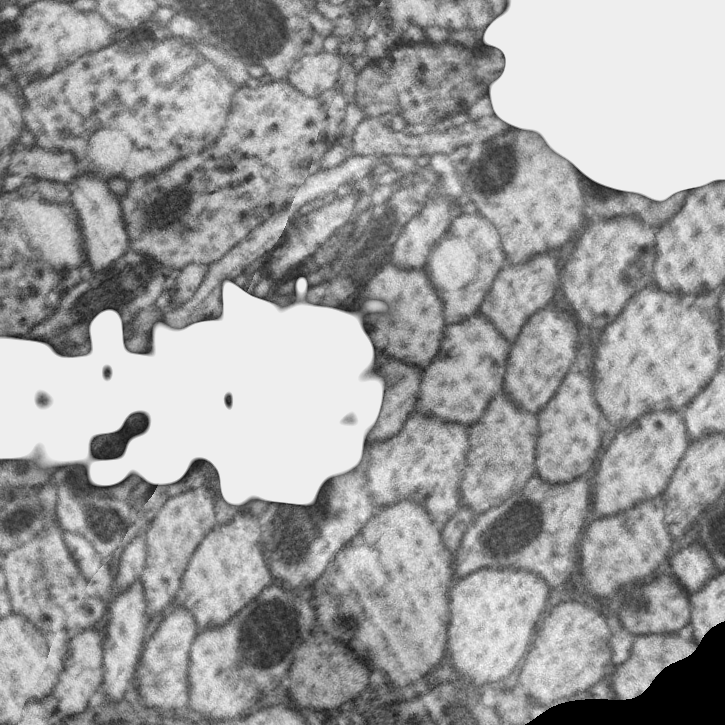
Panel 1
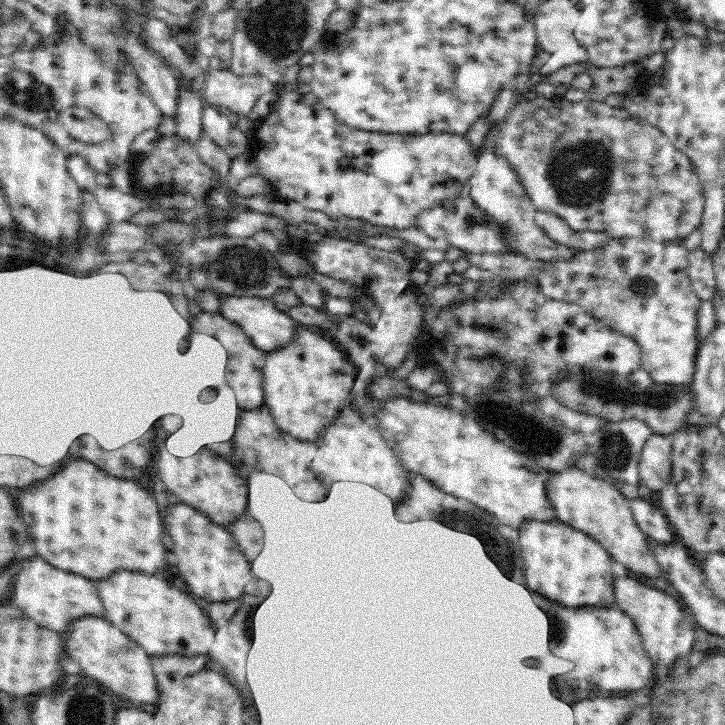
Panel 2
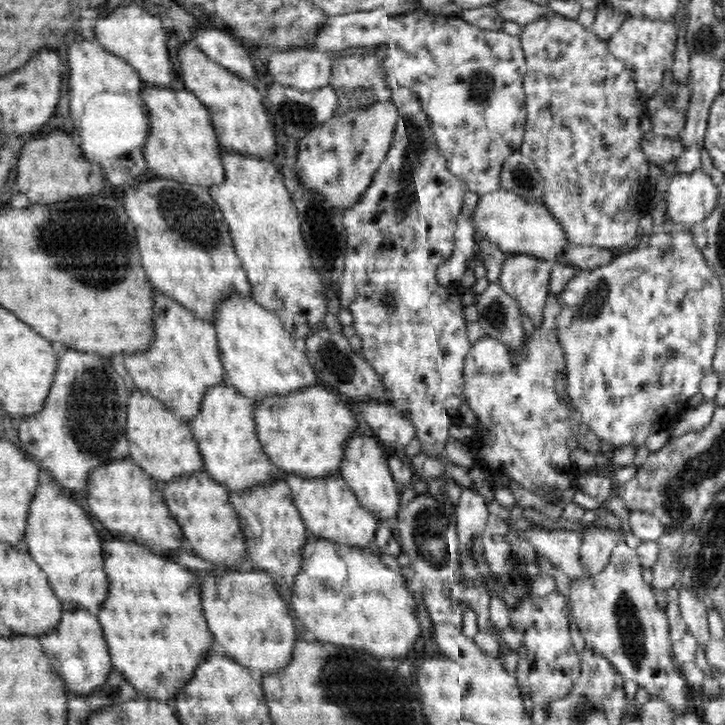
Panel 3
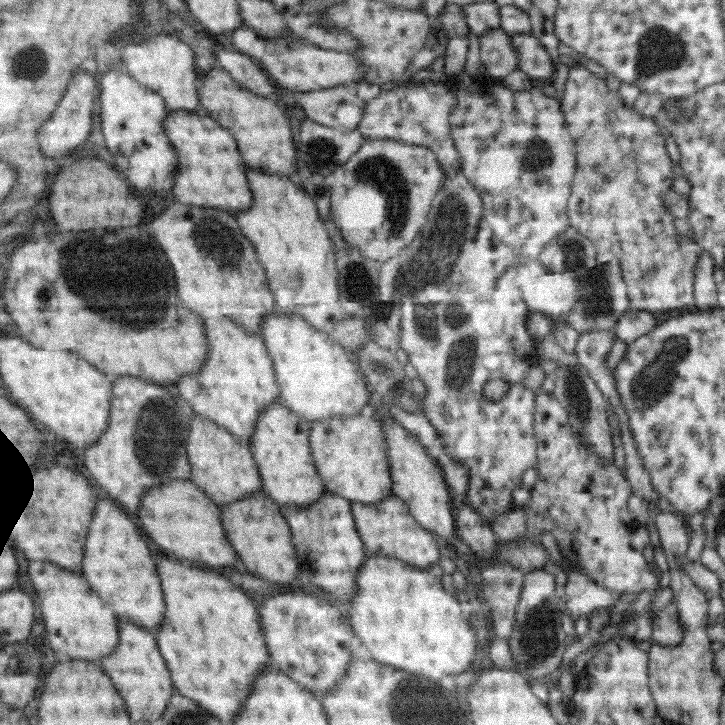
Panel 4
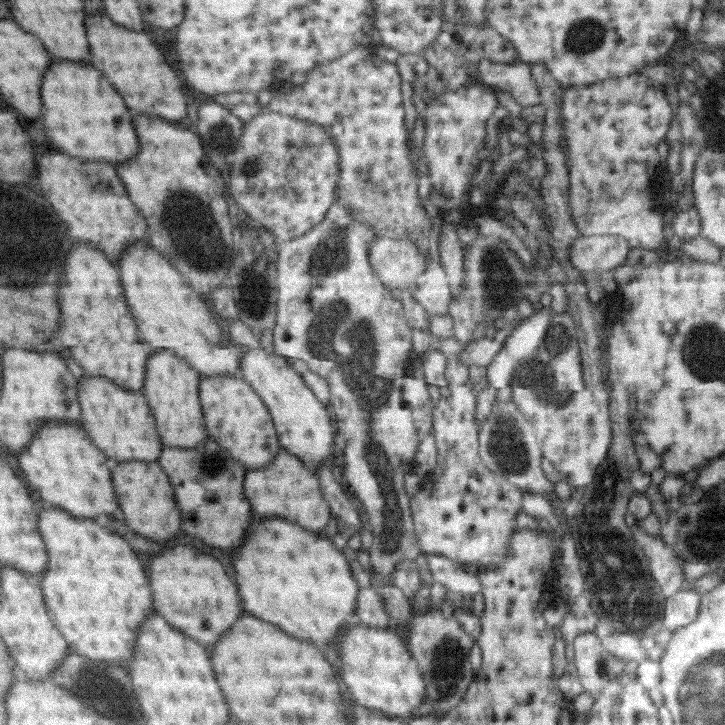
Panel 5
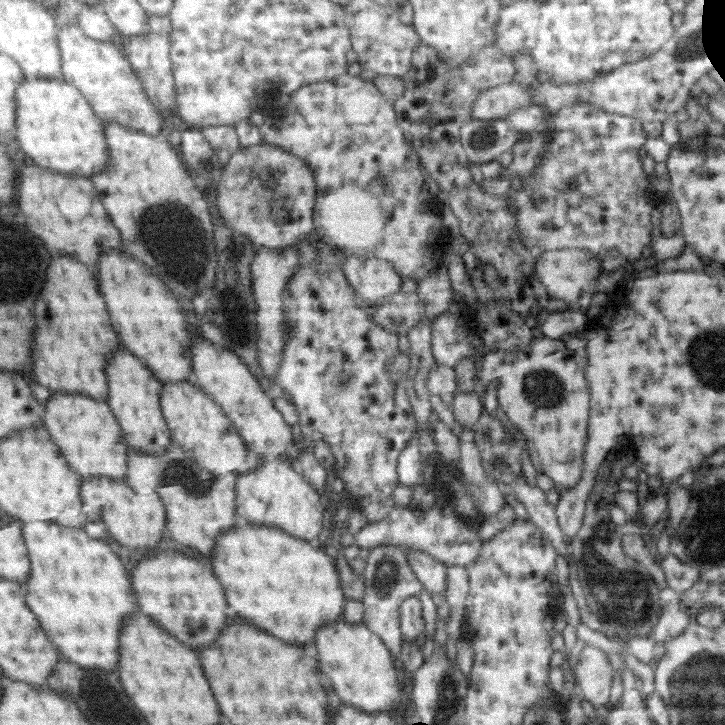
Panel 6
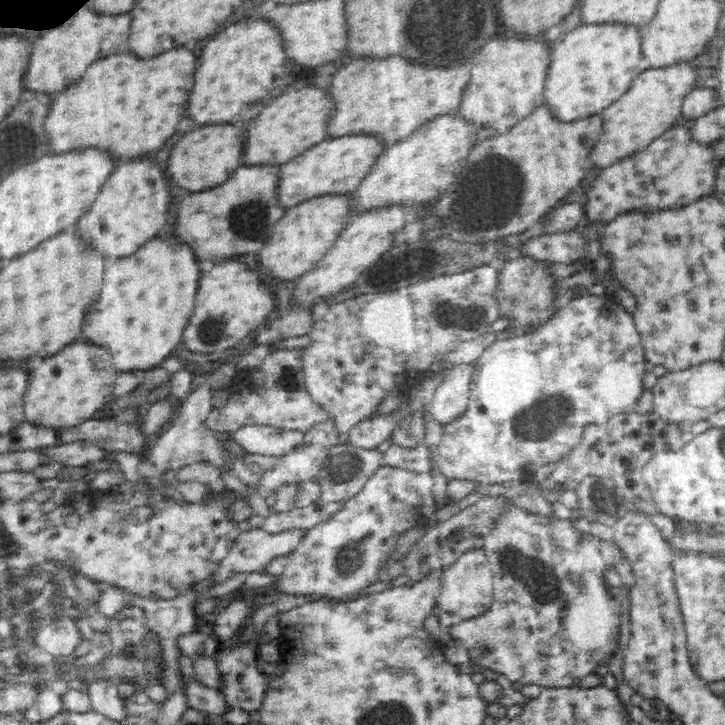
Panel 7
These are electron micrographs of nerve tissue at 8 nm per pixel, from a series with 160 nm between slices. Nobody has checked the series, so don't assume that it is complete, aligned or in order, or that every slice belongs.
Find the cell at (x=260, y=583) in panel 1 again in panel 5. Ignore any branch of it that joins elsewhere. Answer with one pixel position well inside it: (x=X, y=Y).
(x=83, y=116)

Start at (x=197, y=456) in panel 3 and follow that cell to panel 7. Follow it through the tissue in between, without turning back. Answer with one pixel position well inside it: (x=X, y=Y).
(x=290, y=124)

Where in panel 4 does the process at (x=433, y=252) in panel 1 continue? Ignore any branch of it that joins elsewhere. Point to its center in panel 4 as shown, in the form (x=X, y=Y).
(x=389, y=529)

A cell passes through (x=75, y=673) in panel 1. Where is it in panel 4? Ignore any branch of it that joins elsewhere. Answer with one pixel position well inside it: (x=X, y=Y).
(x=215, y=6)

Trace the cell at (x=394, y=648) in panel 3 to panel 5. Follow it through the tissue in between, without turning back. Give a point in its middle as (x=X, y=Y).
(x=287, y=576)

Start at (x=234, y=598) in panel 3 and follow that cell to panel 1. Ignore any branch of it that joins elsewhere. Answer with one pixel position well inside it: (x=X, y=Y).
(x=612, y=260)

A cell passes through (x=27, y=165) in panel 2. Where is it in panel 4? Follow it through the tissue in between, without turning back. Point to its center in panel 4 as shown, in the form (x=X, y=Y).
(x=509, y=720)

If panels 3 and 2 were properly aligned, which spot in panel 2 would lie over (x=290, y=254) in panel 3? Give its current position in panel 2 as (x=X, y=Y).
(x=470, y=460)

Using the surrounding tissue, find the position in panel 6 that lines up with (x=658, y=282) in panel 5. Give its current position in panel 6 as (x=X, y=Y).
(x=653, y=288)

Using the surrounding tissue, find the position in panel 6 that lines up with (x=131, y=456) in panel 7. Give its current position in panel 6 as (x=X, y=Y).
(x=413, y=599)

